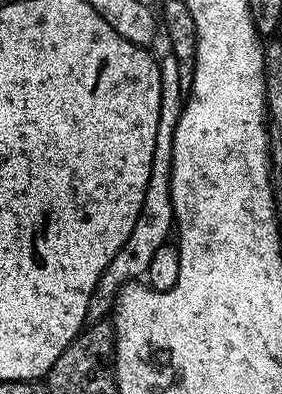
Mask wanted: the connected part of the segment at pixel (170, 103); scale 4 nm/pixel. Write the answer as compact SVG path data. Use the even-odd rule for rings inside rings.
M168 54L165 60L159 61L160 66L160 113L158 114L158 138L154 142L154 162L150 166L150 182L146 182L146 198L142 202L142 210L138 214L138 222L134 222L134 230L130 230L130 238L118 250L118 254L110 262L110 266L102 274L96 287L96 294L88 303L88 317L92 322L100 322L109 315L109 301L113 299L121 287L128 281L143 277L148 271L150 262L158 248L169 243L174 232L172 219L172 195L170 194L170 178L172 177L172 139L174 126L184 109L186 99L186 78L180 74L180 64L177 57ZM132 259L136 264L128 264Z

